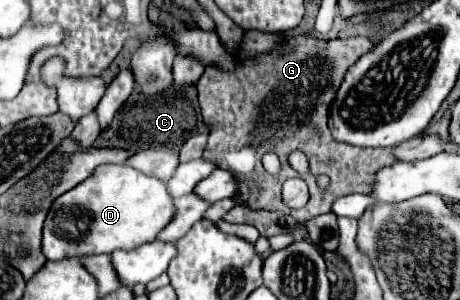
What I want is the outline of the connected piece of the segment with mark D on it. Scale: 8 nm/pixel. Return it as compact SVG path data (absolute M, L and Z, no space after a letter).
M100 165L88 179L84 179L84 183L78 183L74 189L60 195L52 203L44 221L42 251L50 261L58 261L64 257L84 257L94 253L112 253L116 249L130 251L156 239L156 235L168 225L172 215L174 203L166 191L166 183L156 177L144 175L128 165Z

